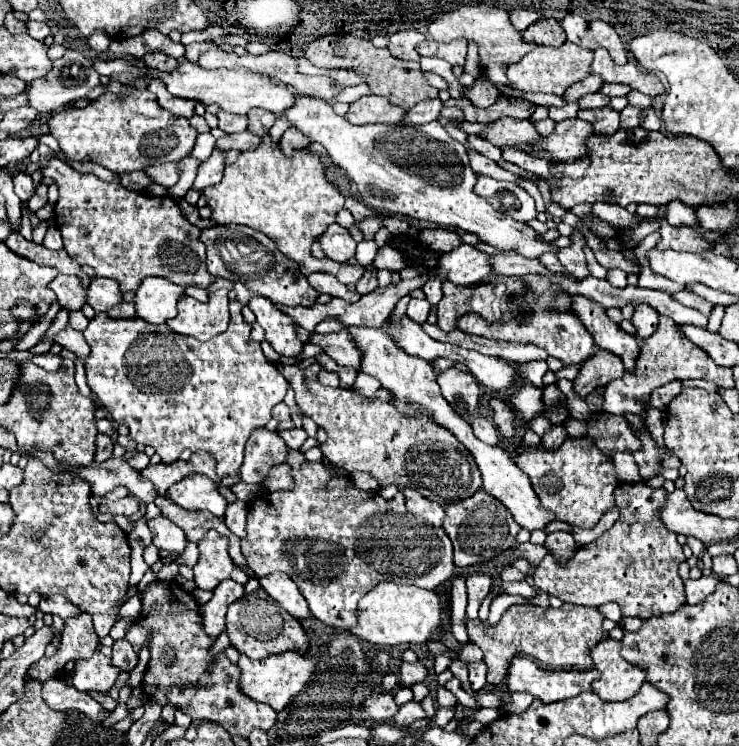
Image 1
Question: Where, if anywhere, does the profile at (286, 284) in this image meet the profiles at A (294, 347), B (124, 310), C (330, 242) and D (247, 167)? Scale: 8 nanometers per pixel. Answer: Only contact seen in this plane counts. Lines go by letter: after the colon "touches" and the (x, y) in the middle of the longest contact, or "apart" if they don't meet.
A: touches (265, 297)
B: apart
C: apart
D: touches (271, 240)

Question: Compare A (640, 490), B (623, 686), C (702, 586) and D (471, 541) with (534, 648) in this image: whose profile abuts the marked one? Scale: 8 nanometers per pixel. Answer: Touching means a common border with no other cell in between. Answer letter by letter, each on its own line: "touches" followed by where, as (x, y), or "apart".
A: touches (580, 604)
B: touches (591, 649)
C: apart
D: apart

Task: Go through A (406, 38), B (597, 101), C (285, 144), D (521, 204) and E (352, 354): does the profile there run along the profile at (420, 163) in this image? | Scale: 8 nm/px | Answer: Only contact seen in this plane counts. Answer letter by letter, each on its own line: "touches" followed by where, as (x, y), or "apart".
A: apart
B: apart
C: touches (302, 133)
D: touches (491, 204)
E: apart

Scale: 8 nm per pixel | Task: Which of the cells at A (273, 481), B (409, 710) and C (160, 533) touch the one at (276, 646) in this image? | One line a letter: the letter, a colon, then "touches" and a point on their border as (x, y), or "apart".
A: apart
B: apart
C: apart

